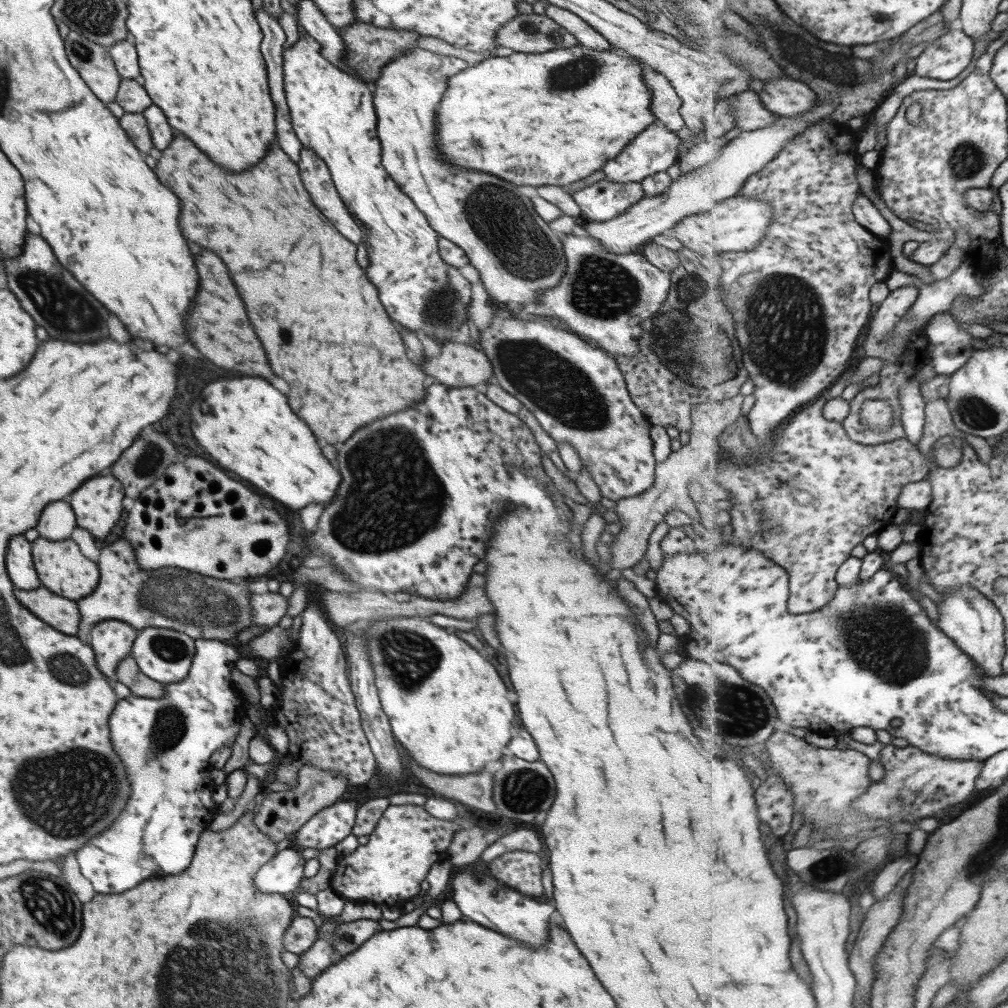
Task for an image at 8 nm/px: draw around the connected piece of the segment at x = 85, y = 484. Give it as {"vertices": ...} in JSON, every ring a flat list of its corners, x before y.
{"vertices":[[97,474,83,481,71,493,69,501,76,526,87,530,95,540,102,541,125,513,121,509,123,497,121,483,111,474]]}

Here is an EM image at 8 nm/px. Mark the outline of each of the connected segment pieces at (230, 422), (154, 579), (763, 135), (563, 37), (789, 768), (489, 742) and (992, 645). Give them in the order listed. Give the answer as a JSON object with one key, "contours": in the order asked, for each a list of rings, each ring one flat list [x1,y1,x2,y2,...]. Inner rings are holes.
{"contours":[[[219,378,219,380,213,380,213,382,209,382,201,392,199,392,199,396,191,402,191,406,189,406,189,428,191,428,191,432,193,432,193,436,195,436,195,440,207,450,207,454,219,464,219,466,223,466,225,470,229,470,229,472,235,472,239,478,243,478,243,480,247,480,247,482,251,482,253,486,257,486,261,492,265,492,265,494,269,494,271,498,275,498,277,502,280,502,285,506,285,508,291,508,291,510,300,510,305,505,311,504,311,502,317,503,321,502,324,506,331,501,335,494,335,489,339,484,341,478,339,478,339,474,337,474,337,470,321,456,321,452,319,452,319,446,317,446,317,442,315,442,315,438,313,438,313,434,309,432,309,428,289,410,289,406,287,406,287,400,285,400,285,396,283,394,279,394,269,382,265,382,265,380,261,380,261,378,231,378,231,380,227,380,227,378]],[[120,538,111,545,100,550,97,562,98,583,91,594,77,600,79,608,78,633,84,643,88,642,89,630,92,626,107,619,117,619,129,623,134,629,158,627,184,632,193,640,203,638,232,643,234,636,244,628,252,626,251,605,249,602,251,590,249,586,255,579,240,579,238,583,230,583,225,579,205,577,202,574,191,574,187,570,175,567,146,571,136,564,135,551,125,539]],[[819,98,818,105,811,112,796,117,779,117,776,123,765,128,741,132,738,137,731,136,727,146,723,147,722,157,717,162,715,159,708,159,707,163,702,163,701,168,680,174,659,196,642,197,635,205,629,206,615,218,603,222,587,221,579,232,597,239,607,252,617,254,635,252,637,246,650,242,659,234,670,232,672,226,682,218,704,212,709,207,715,207,717,210,721,202,738,195,751,176,763,171,782,152,788,142,805,131,809,127,809,122,819,122,831,114,833,104]],[[518,13,502,24,495,33,494,41,502,52,539,54,556,48,575,46,576,38,555,24,545,14]],[[787,730,775,731,765,747,770,754,772,771,780,774,795,795,796,812,809,818,841,812,874,785,874,780,869,776,873,759,863,752,848,747,818,748]],[[400,616,399,618,371,620,369,626,362,629,366,636,366,640,364,641,366,642,365,646,367,646,367,660,369,660,369,664,372,666,373,682,376,686,378,699,380,700,380,708,388,718,392,735,399,742,399,746,402,746,406,750,411,760,432,773,444,775,468,775,477,773,478,770,483,768,493,769,497,766,501,759,501,748,507,746,513,733,511,724,513,724,516,710,513,703,509,704,507,702,507,698,505,698,507,688,501,682,501,678,497,676,495,668,483,656,479,656,471,646,467,646,462,638,457,638,458,635,433,625,424,617,413,618,413,616,410,616,409,618,405,618,404,616]],[[967,585,943,594,942,601,937,604,937,624,943,627,943,632,955,639,957,646,985,670,986,676,1002,676,1005,673,1003,662,1007,654,1006,625,998,606,982,591]]]}

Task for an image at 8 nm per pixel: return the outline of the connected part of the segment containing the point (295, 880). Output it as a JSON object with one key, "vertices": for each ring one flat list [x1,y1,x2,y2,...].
{"vertices":[[290,844,283,850,277,851,254,874,254,885,261,893,285,894,297,888,304,877,303,869,306,860,301,850]]}

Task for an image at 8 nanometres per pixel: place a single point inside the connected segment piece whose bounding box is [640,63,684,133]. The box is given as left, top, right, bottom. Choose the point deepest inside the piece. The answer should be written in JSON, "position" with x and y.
{"position":[665,104]}

